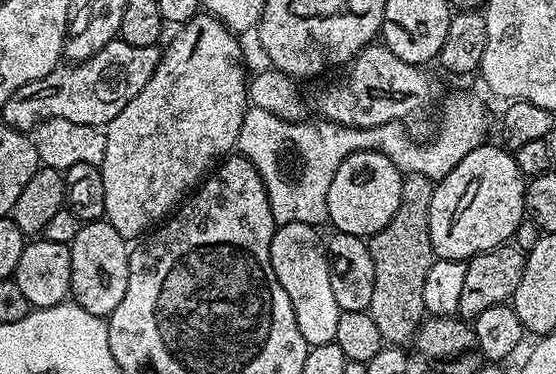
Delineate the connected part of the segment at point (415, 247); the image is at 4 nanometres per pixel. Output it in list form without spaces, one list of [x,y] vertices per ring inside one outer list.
[[[409,173],[402,183],[402,199],[394,219],[382,227],[367,242],[373,259],[373,295],[367,313],[378,323],[385,342],[393,346],[407,346],[420,330],[420,322],[426,316],[422,287],[426,287],[426,275],[430,271],[434,254],[430,243],[430,199],[434,182],[424,173]]]

